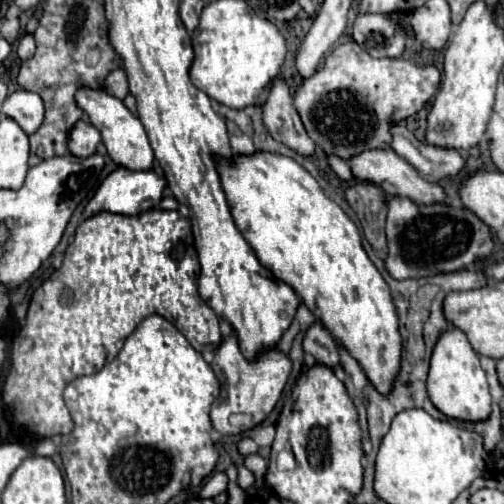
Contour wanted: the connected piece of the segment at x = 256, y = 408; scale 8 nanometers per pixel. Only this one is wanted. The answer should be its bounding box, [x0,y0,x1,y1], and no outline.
[211,333,291,435]

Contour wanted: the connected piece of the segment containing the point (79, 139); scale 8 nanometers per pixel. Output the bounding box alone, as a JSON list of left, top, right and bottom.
[69,119,101,157]

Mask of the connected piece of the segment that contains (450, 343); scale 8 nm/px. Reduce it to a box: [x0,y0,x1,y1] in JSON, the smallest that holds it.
[427,327,491,421]

